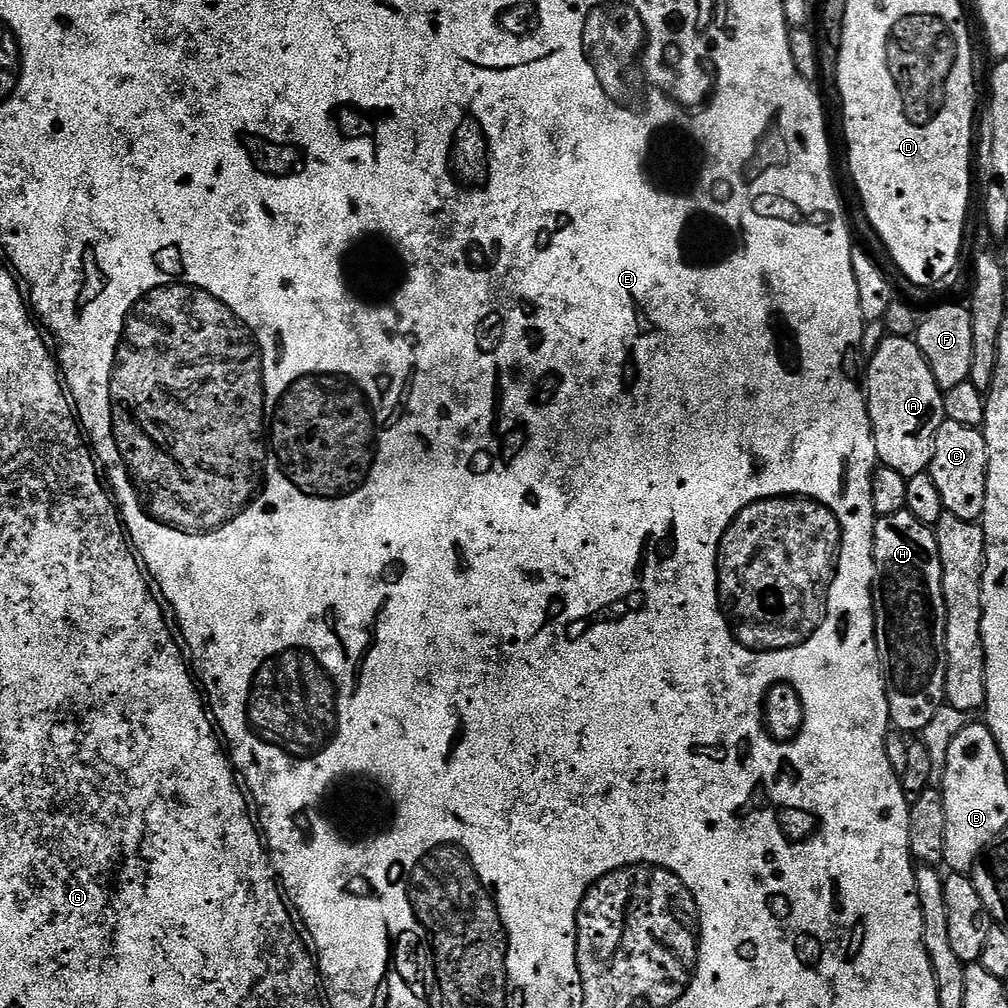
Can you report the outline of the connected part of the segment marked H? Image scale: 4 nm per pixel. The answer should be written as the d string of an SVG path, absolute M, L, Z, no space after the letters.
M906 510L886 514L876 521L872 556L876 559L877 570L876 581L872 583L872 609L876 619L880 667L884 669L884 679L888 682L888 719L891 727L901 733L920 734L929 725L930 718L946 704L946 602L935 531L929 525L918 522L918 518Z

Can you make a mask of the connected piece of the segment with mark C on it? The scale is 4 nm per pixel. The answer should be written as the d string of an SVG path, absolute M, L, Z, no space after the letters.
M945 419L936 431L930 471L934 486L938 486L938 494L942 494L945 512L963 520L979 521L983 517L986 506L988 447L981 429L962 426L958 422Z

